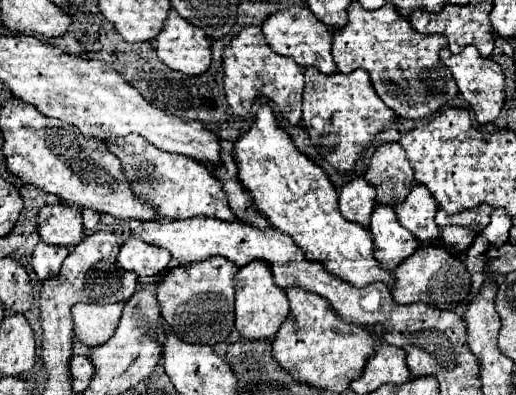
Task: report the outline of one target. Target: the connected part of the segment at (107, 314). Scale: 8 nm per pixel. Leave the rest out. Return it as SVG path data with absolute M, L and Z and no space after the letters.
M78 302L72 308L74 336L86 346L104 344L116 332L122 316L122 302L116 304L86 304Z

